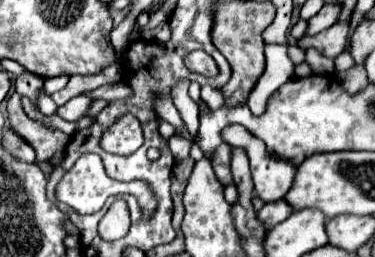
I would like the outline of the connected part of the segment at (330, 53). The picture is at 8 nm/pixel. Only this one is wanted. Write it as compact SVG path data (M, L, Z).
M336 21L330 29L318 33L318 35L306 35L298 41L298 45L302 49L308 49L308 47L314 47L318 49L320 53L324 53L326 57L336 57L340 55L344 49L346 49L346 39L348 39L348 31L350 31L350 23L342 23L342 21Z

